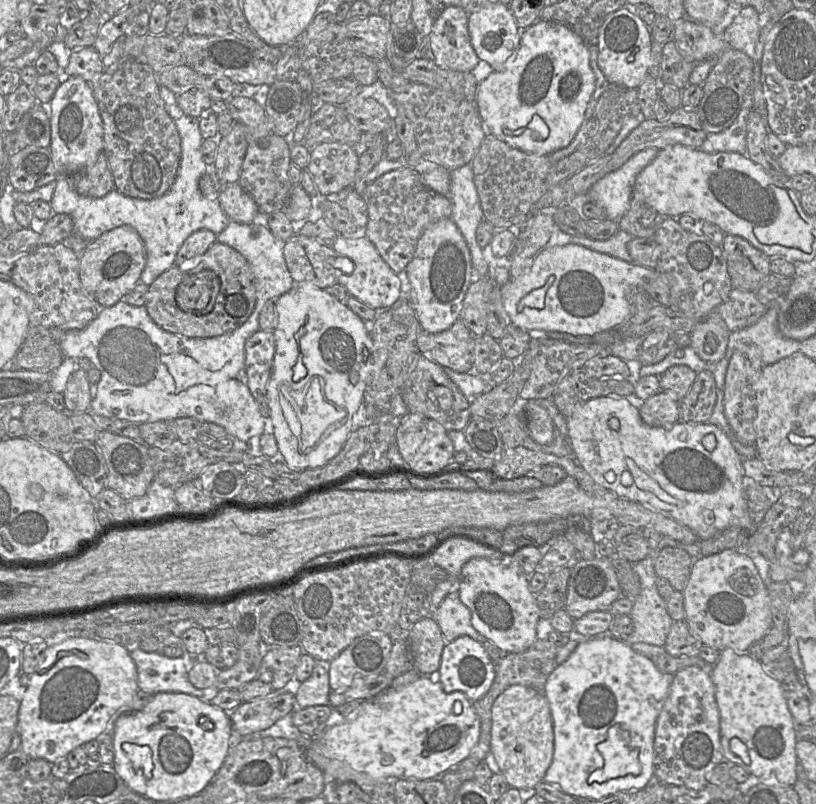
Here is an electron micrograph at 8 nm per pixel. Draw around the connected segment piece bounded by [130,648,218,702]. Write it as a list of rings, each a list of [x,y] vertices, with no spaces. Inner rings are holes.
[[[140,648],[130,651],[130,655],[137,667],[137,682],[139,689],[151,696],[160,692],[184,693],[210,702],[218,693],[215,683],[207,689],[197,689],[192,685],[188,678],[188,672],[183,657],[169,658],[161,653],[146,652]]]

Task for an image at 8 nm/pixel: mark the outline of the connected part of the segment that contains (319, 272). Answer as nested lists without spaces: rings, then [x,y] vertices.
[[[294,234],[283,248],[284,258],[287,268],[295,284],[301,282],[311,282],[320,289],[329,289],[342,275],[339,268],[328,263],[329,257],[336,256],[332,246],[323,244],[316,239],[301,234]]]

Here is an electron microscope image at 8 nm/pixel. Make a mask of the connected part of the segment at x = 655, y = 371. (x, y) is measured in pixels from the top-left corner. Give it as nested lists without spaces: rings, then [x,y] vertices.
[[[688,346],[684,349],[673,350],[662,361],[656,364],[647,366],[642,365],[639,369],[638,376],[643,377],[647,375],[655,375],[659,377],[673,365],[686,365],[696,373],[699,373],[701,371],[712,372],[712,365],[715,364],[710,364],[701,360],[694,352],[692,347]]]

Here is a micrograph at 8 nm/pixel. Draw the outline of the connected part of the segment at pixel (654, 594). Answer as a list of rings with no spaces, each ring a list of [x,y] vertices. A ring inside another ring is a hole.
[[[652,553],[633,564],[633,571],[638,576],[640,592],[629,614],[634,630],[624,641],[631,646],[637,643],[664,646],[674,621],[667,612],[666,601],[657,590],[658,576]]]

